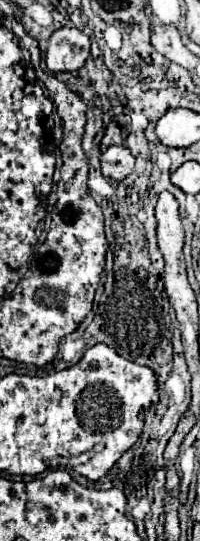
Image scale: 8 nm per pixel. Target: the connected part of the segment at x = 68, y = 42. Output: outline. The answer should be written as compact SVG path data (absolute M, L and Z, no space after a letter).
M76 27L56 29L48 39L46 65L50 71L78 71L90 55L90 39Z

